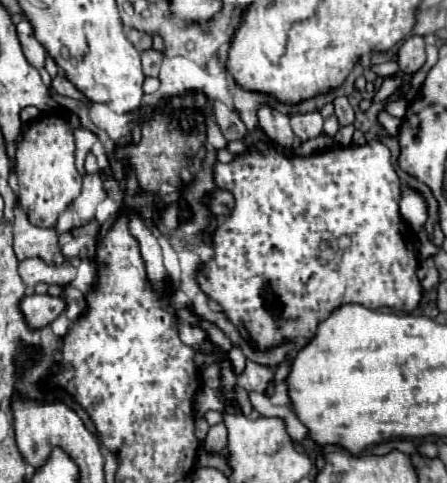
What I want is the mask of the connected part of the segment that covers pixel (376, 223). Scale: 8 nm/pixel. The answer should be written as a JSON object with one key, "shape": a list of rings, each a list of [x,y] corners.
{"shape":[[[260,140],[260,142],[252,144],[244,154],[236,156],[232,162],[228,162],[228,164],[216,162],[214,164],[214,182],[218,188],[232,192],[232,196],[236,198],[236,206],[234,206],[232,214],[212,232],[214,256],[210,262],[206,262],[202,266],[196,280],[198,280],[200,288],[204,290],[204,294],[220,306],[220,310],[226,314],[226,318],[234,326],[242,324],[242,328],[246,330],[246,336],[256,346],[256,350],[272,350],[272,348],[282,346],[282,344],[296,340],[296,338],[312,340],[316,334],[316,326],[322,320],[326,320],[336,308],[340,308],[344,304],[360,304],[360,306],[370,308],[370,310],[392,308],[398,312],[414,312],[418,308],[418,300],[422,300],[422,296],[424,296],[424,288],[420,286],[420,280],[416,276],[418,254],[416,254],[414,242],[410,240],[411,232],[400,218],[400,212],[398,212],[400,178],[398,178],[396,168],[394,168],[392,154],[382,142],[372,140],[372,142],[366,142],[364,146],[346,146],[346,148],[336,146],[336,148],[330,148],[326,152],[300,156],[300,154],[282,152],[282,150],[274,148],[272,144]]]}

